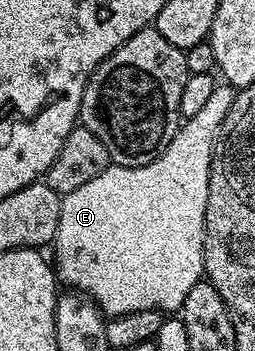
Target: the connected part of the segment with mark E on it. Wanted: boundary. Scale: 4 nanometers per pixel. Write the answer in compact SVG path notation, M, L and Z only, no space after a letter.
M219 84L211 92L207 105L196 116L178 125L177 135L159 157L146 166L118 166L110 164L95 180L64 195L59 208L59 228L51 243L55 273L66 287L88 294L101 309L102 315L118 318L131 312L180 311L187 292L202 281L205 269L205 209L209 169L213 163L213 149L221 133L223 120L231 112L234 87Z

